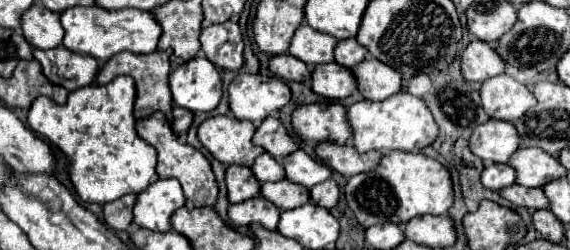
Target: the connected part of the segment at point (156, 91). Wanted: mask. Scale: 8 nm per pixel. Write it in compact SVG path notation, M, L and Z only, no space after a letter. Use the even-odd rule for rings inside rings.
M120 52L112 56L98 72L96 84L108 84L120 74L128 74L136 80L136 102L134 102L134 116L138 120L152 116L154 112L166 114L166 118L172 122L172 92L168 86L170 76L170 54L168 52L152 52L152 54L134 54L134 52Z

